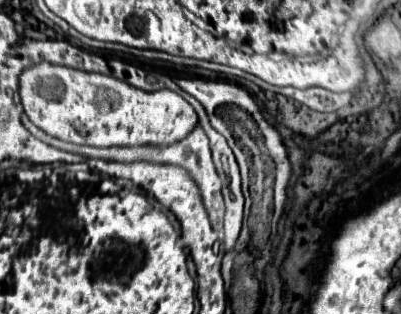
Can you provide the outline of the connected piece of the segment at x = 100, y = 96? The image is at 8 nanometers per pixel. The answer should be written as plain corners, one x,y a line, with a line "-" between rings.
47,61
31,63
19,75
19,97
25,115
45,133
63,141
109,145
173,143
197,123
193,107
175,91
143,91
103,73
89,73

